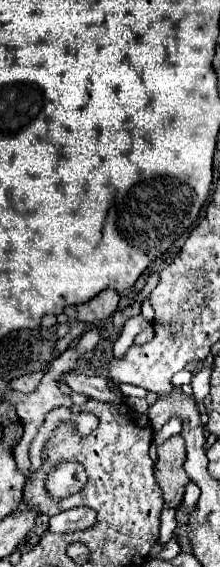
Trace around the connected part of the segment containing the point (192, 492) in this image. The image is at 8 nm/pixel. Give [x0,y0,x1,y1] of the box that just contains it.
[183,483,199,507]

